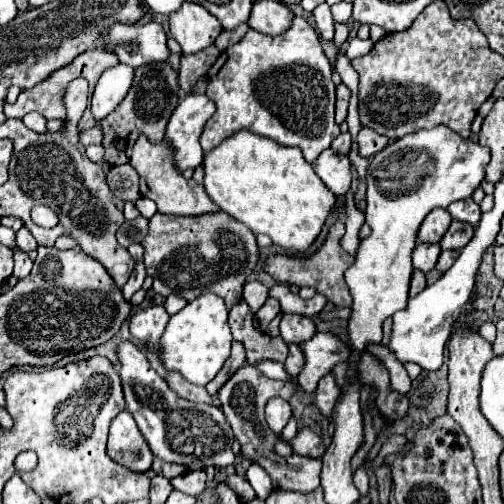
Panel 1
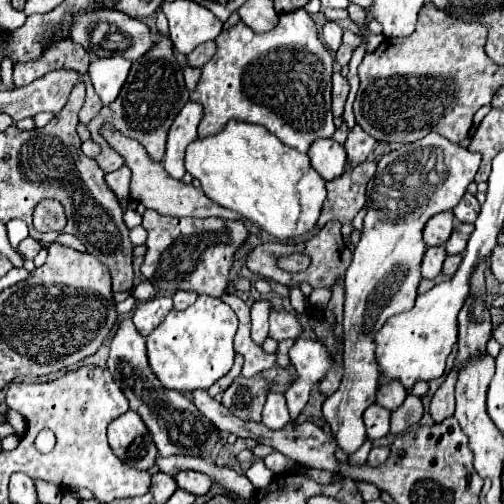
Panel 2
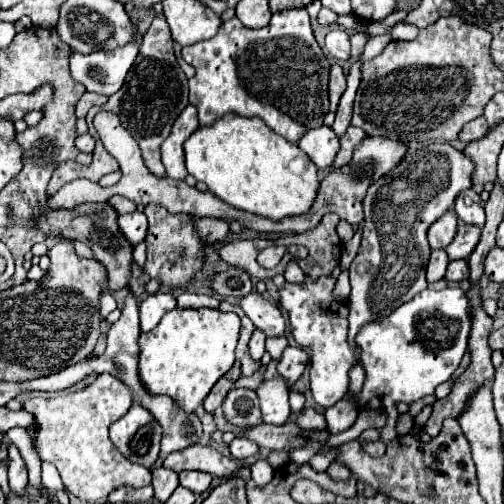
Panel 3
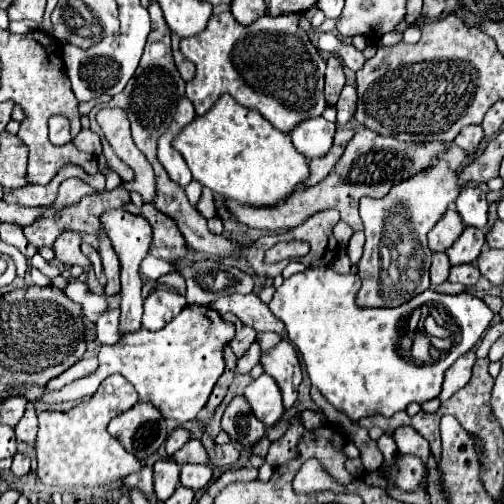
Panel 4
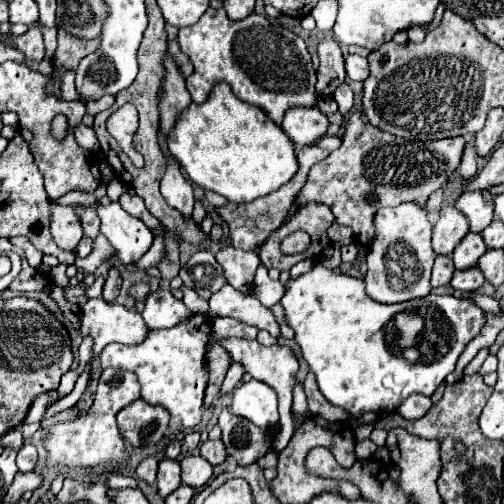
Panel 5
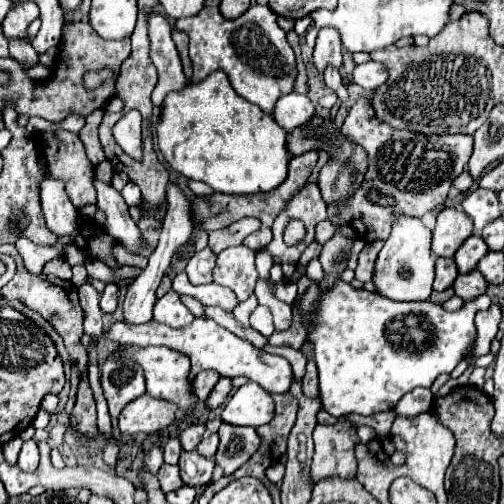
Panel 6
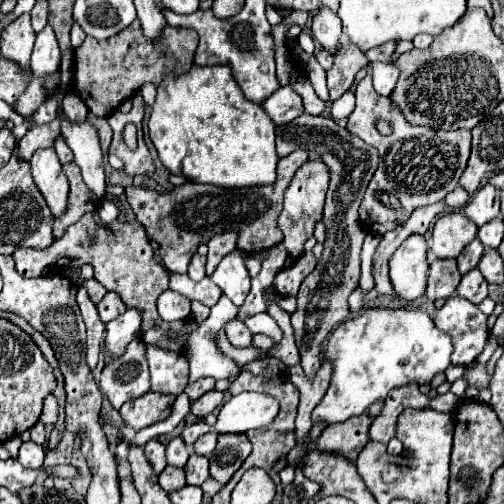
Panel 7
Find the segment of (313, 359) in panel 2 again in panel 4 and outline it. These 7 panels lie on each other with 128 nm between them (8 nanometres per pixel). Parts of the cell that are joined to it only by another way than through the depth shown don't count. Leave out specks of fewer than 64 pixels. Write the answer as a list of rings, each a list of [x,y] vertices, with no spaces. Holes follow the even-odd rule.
[[[282,340],[270,352],[262,352],[260,362],[264,364],[264,372],[278,382],[284,396],[284,408],[292,408],[296,402],[296,390],[302,380],[296,348],[288,340]]]

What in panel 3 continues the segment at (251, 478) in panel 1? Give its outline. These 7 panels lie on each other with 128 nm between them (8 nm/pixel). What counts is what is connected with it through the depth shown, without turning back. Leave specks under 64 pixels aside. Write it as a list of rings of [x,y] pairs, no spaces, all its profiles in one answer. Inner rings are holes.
[[[256,460],[256,462],[250,466],[250,472],[252,472],[252,482],[254,482],[256,486],[266,486],[266,484],[272,480],[274,468],[272,468],[266,460]]]

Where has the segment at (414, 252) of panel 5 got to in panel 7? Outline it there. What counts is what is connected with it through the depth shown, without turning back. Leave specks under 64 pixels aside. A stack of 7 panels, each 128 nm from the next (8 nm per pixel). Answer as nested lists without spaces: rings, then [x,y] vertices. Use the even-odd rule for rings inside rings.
[[[410,234],[390,256],[390,282],[398,296],[412,302],[426,294],[428,286],[428,244],[422,234]]]

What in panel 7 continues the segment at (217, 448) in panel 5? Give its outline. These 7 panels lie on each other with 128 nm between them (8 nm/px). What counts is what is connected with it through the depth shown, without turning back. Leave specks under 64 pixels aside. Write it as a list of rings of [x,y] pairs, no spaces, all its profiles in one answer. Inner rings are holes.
[[[212,430],[204,436],[200,436],[200,440],[196,440],[194,448],[196,448],[196,454],[202,454],[202,456],[210,456],[212,450],[216,448],[216,440],[218,440],[218,434]]]

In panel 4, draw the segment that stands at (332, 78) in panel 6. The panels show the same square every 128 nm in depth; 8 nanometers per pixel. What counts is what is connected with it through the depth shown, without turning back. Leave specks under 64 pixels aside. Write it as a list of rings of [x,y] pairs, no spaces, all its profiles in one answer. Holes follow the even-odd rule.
[[[350,84],[344,86],[340,100],[336,104],[336,110],[338,110],[338,118],[336,118],[338,126],[346,126],[354,118],[354,110],[356,110],[356,88],[354,86]]]

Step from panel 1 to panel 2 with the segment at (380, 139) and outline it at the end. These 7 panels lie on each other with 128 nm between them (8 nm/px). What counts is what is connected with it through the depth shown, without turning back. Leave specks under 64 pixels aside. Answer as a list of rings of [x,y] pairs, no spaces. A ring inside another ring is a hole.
[[[356,126],[354,130],[350,130],[348,140],[344,144],[348,160],[352,160],[354,164],[360,164],[362,160],[366,162],[368,156],[372,154],[372,150],[376,148],[376,140],[372,140],[372,136],[368,136],[360,126]]]

